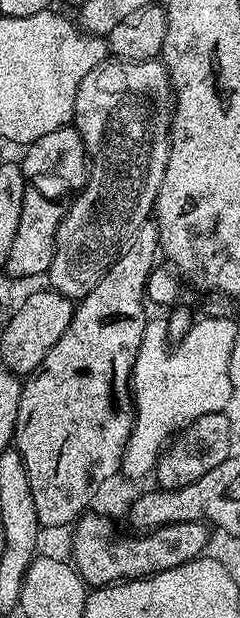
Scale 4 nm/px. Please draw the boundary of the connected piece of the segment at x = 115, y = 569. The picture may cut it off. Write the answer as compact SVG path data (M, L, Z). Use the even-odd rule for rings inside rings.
M87 514L74 525L72 531L70 559L84 583L92 589L104 588L106 584L118 584L124 580L142 580L144 576L152 576L161 570L173 570L173 566L181 566L190 560L200 559L206 553L203 551L207 548L209 528L197 520L168 524L165 528L152 528L149 534L131 534L135 536L115 536L111 524L112 521L106 516Z

